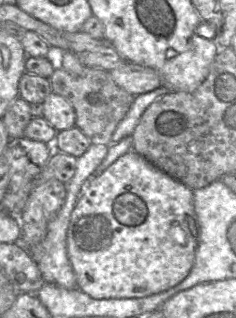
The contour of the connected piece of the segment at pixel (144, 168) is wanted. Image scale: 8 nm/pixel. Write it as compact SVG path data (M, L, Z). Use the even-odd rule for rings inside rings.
M131 150L120 156L103 173L87 183L70 217L67 229L67 253L76 275L77 288L90 297L95 299L141 298L168 290L187 277L194 264L198 235L199 229L194 208L193 190Z

